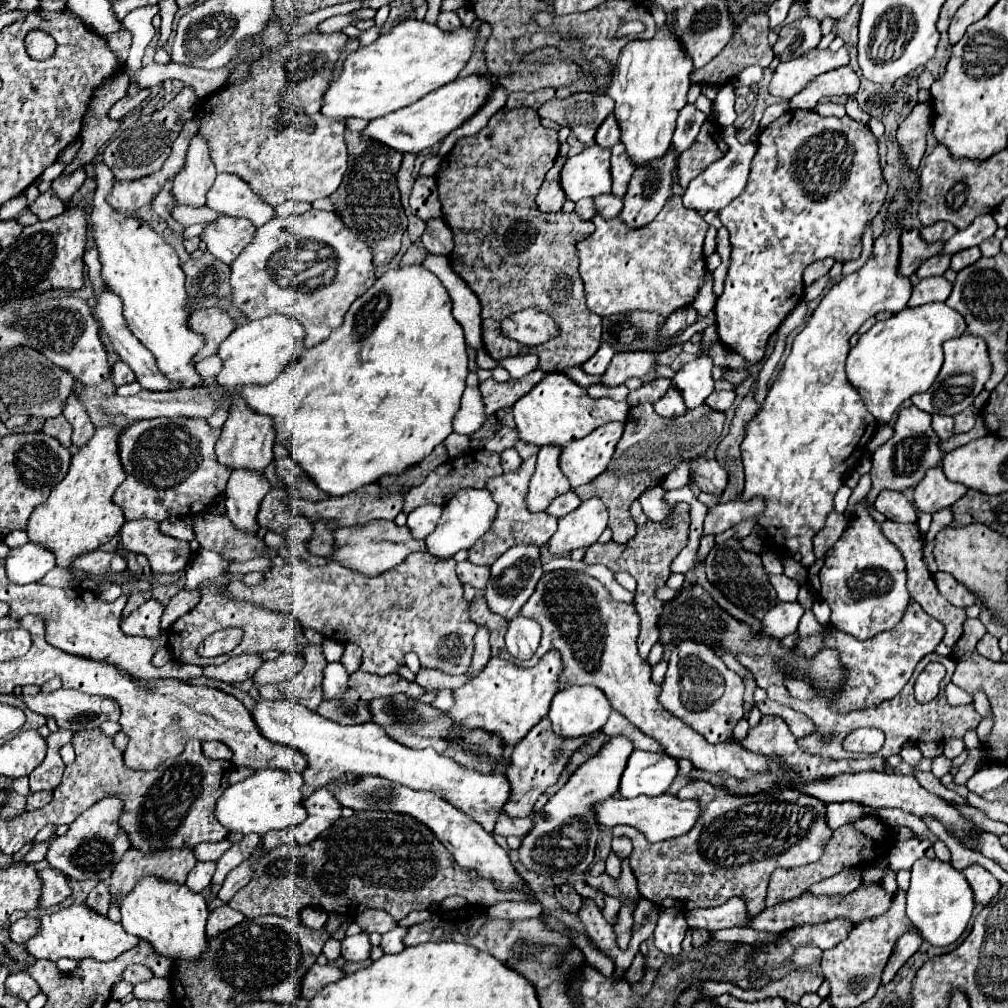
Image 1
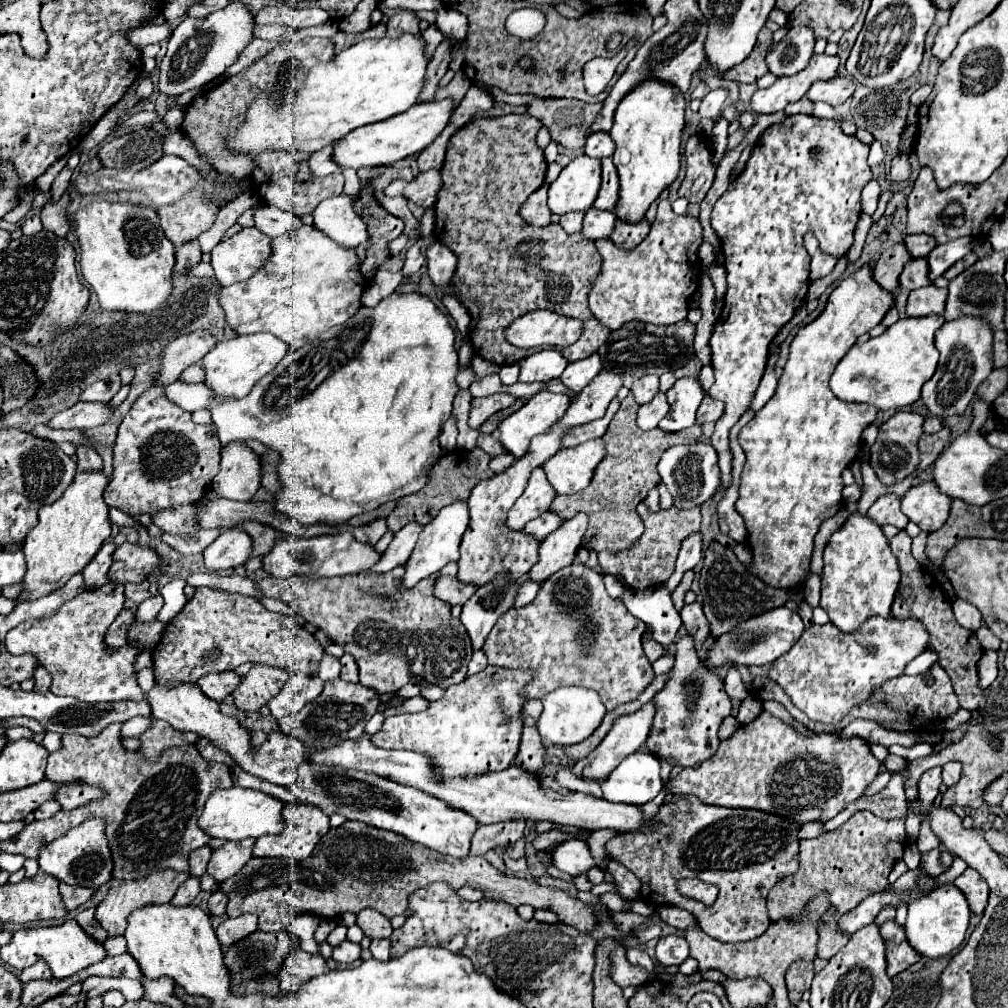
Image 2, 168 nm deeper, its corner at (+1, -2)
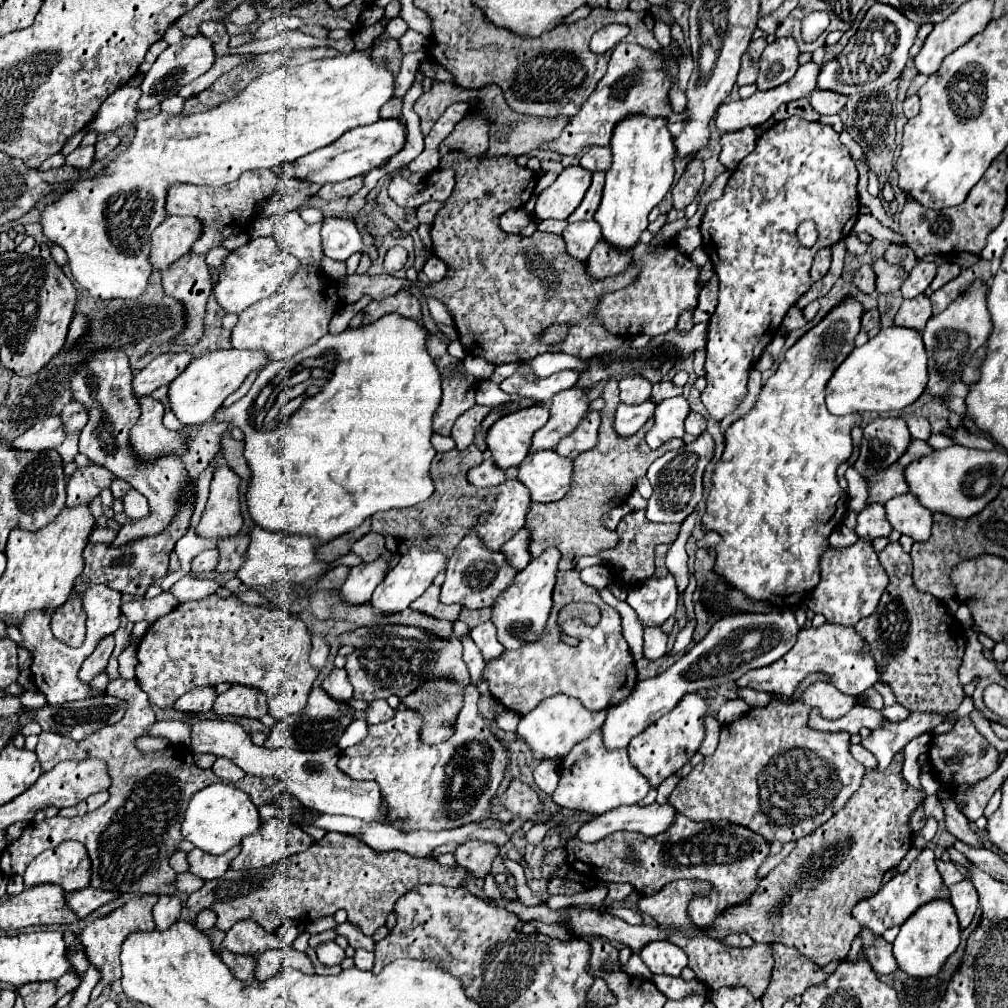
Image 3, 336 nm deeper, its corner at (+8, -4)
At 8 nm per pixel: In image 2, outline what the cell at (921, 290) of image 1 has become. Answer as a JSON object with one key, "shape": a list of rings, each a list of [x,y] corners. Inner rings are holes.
{"shape":[[[934,285],[914,289],[908,297],[906,315],[922,317],[922,315],[942,315],[946,303],[948,289],[938,289]]]}

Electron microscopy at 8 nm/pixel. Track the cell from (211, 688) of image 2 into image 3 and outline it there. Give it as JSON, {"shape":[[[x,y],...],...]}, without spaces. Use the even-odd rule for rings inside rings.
{"shape":[[[199,687],[199,689],[191,689],[189,693],[181,695],[175,703],[173,709],[181,711],[181,713],[207,713],[213,707],[215,701],[215,691],[213,687]]]}

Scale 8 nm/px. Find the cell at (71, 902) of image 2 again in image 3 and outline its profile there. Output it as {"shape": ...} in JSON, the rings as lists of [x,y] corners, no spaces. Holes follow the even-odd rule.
{"shape":[[[91,887],[75,891],[75,893],[67,893],[67,905],[79,915],[79,919],[85,919],[87,915],[91,915],[95,909],[103,907],[105,903],[117,899],[117,893],[111,891],[95,891]]]}

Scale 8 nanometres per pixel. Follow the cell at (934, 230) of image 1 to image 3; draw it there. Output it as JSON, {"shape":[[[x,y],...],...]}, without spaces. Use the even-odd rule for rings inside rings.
{"shape":[[[895,243],[889,245],[889,249],[885,251],[883,259],[885,259],[887,263],[899,265],[899,267],[903,267],[903,269],[907,269],[907,271],[911,271],[913,265],[917,263],[917,259],[915,259],[915,255],[913,255],[913,251],[911,251],[909,247],[905,247],[905,245],[895,245]]]}

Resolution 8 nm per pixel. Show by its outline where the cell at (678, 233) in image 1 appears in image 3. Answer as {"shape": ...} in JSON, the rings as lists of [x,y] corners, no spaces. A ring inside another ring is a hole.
{"shape":[[[637,243],[633,255],[635,263],[641,267],[639,279],[621,291],[603,295],[597,307],[597,317],[603,321],[609,333],[623,337],[639,333],[655,337],[667,333],[675,329],[677,319],[683,311],[695,309],[697,305],[697,295],[701,291],[699,267],[673,243],[661,245],[655,253],[647,253],[647,245]]]}

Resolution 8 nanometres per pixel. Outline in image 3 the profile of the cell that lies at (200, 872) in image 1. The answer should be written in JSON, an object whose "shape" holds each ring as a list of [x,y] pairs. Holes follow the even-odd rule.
{"shape":[[[163,895],[163,897],[159,897],[159,901],[153,907],[155,929],[165,931],[175,921],[179,921],[179,913],[181,913],[181,901],[179,901],[177,895]]]}

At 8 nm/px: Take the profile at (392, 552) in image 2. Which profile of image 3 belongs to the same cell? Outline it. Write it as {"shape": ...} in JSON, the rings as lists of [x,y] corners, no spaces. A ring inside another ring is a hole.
{"shape":[[[385,553],[383,557],[379,557],[373,563],[361,563],[357,567],[353,567],[349,577],[347,577],[347,581],[339,589],[341,599],[345,599],[347,605],[369,603],[373,589],[385,577],[385,569],[387,569],[389,557],[391,557],[391,553]]]}

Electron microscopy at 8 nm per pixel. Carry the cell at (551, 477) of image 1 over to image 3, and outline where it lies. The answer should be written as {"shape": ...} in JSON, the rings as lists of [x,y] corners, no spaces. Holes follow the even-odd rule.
{"shape":[[[469,445],[465,451],[453,449],[447,453],[437,453],[431,465],[435,493],[427,501],[407,509],[381,511],[371,517],[371,531],[385,537],[387,549],[393,555],[405,555],[409,547],[423,547],[423,551],[437,549],[451,557],[453,549],[471,529],[479,535],[479,539],[483,539],[483,545],[489,551],[499,551],[501,545],[525,525],[527,507],[531,503],[527,487],[523,487],[517,479],[509,479],[505,485],[499,487],[477,489],[467,481],[467,471],[473,465],[473,461],[469,459],[473,457],[473,453],[481,453],[477,445]],[[481,515],[487,515],[483,523]]]}

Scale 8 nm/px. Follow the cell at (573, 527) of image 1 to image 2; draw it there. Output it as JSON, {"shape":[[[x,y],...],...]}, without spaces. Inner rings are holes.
{"shape":[[[578,513],[572,519],[564,521],[554,533],[550,533],[540,545],[540,559],[530,569],[528,577],[536,581],[546,581],[552,573],[560,571],[562,567],[570,565],[586,535],[588,529],[588,515]]]}

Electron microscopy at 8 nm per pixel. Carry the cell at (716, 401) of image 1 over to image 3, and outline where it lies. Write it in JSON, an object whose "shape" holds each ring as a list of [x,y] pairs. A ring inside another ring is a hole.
{"shape":[[[689,413],[689,417],[685,419],[685,433],[689,435],[701,435],[705,431],[705,417],[699,413]]]}

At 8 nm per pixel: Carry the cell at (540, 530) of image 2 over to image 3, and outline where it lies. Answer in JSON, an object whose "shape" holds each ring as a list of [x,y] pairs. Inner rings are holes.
{"shape":[[[521,529],[513,539],[509,539],[509,541],[501,547],[501,551],[503,551],[505,557],[507,557],[507,561],[511,561],[511,565],[517,569],[517,573],[523,571],[523,569],[527,567],[527,563],[531,561],[531,555],[529,555],[529,551],[527,551],[529,537],[531,537],[531,533],[529,533],[527,529]]]}

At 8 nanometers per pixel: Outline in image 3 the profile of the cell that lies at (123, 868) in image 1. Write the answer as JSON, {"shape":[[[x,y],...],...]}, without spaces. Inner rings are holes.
{"shape":[[[143,895],[139,899],[133,899],[129,903],[125,903],[123,907],[115,909],[111,915],[103,917],[103,919],[97,919],[93,921],[91,925],[87,925],[81,933],[81,943],[83,943],[83,949],[85,949],[85,955],[87,955],[87,961],[101,973],[101,979],[99,984],[94,988],[90,996],[90,1002],[96,1000],[102,993],[105,985],[111,985],[113,981],[117,981],[121,977],[121,963],[119,963],[119,951],[121,951],[121,945],[123,941],[135,933],[135,931],[153,931],[155,925],[153,925],[153,915],[151,915],[151,909],[153,905],[157,903],[157,895]]]}

